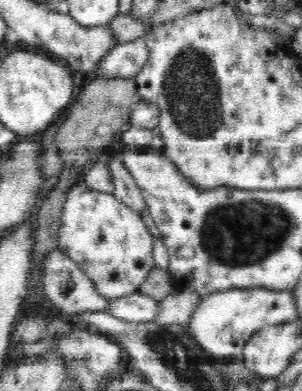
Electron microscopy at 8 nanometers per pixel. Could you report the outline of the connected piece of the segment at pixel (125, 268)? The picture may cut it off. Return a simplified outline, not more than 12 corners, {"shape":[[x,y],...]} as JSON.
{"shape":[[68,190],[59,247],[109,301],[136,293],[154,237],[113,193]]}

